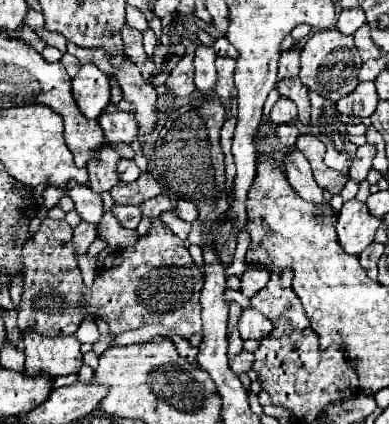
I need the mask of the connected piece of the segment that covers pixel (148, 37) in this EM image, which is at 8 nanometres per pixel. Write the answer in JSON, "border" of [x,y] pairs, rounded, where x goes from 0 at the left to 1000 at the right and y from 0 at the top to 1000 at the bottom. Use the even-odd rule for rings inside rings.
{"border":[[[380,66],[368,75],[368,111],[378,132],[391,142],[396,130],[396,111],[401,106],[404,90],[388,66]]]}

